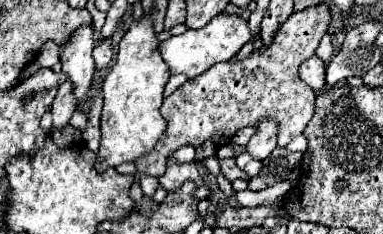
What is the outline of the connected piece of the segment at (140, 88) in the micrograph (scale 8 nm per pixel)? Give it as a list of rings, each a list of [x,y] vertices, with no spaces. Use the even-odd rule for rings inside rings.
[[[148,17],[134,21],[118,45],[118,59],[102,85],[102,139],[96,171],[106,171],[108,167],[118,167],[122,163],[140,159],[154,149],[160,135],[166,131],[166,119],[162,119],[160,115],[160,105],[162,91],[166,87],[166,81],[170,79],[170,71],[156,47],[156,33]]]

